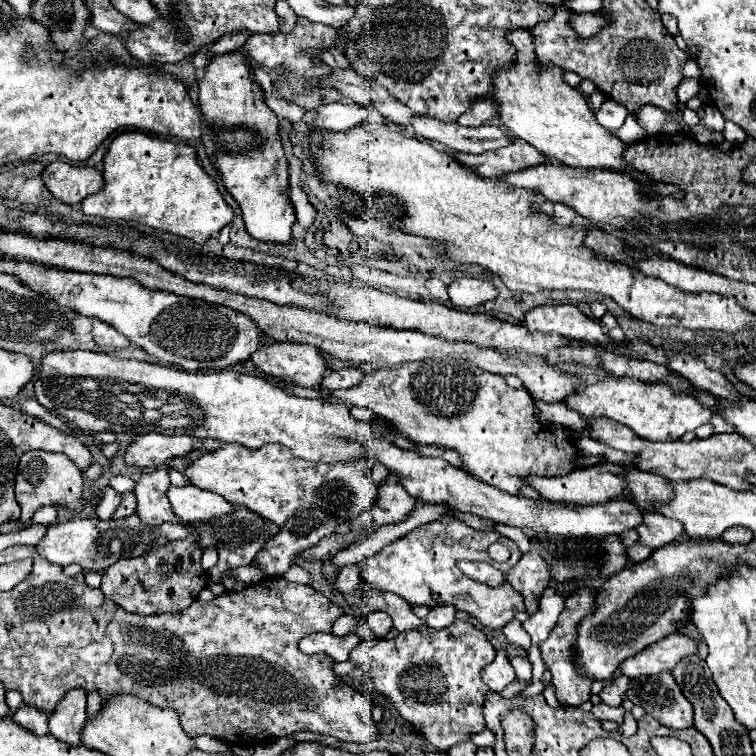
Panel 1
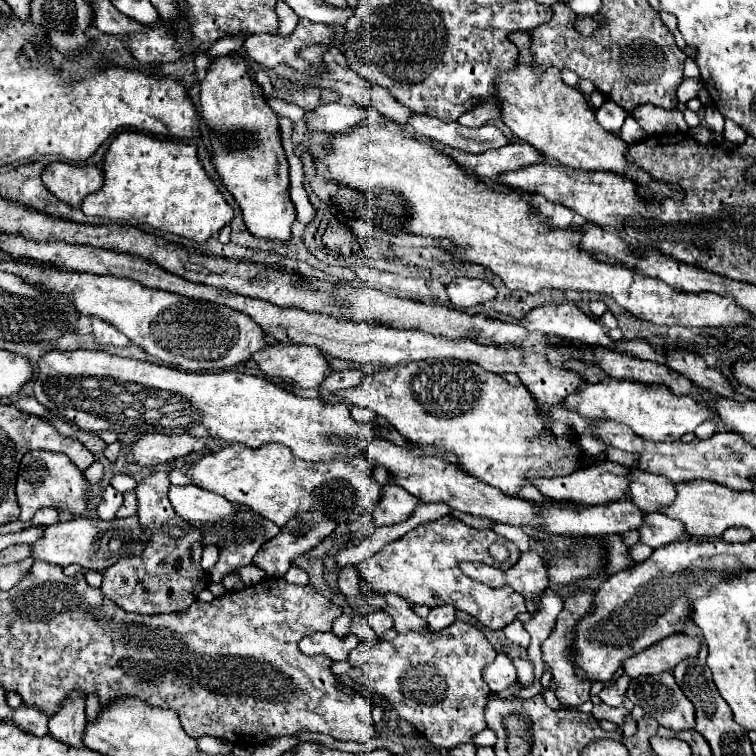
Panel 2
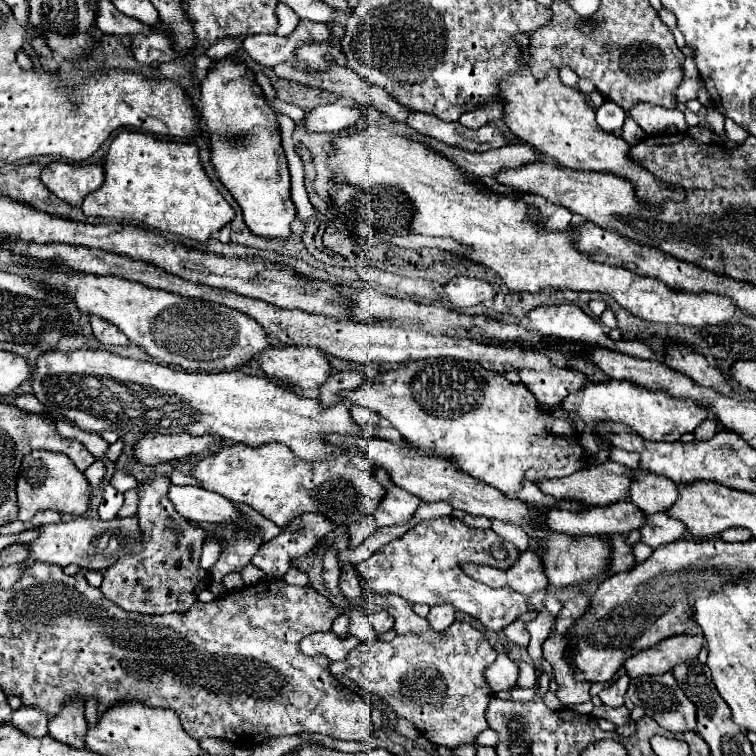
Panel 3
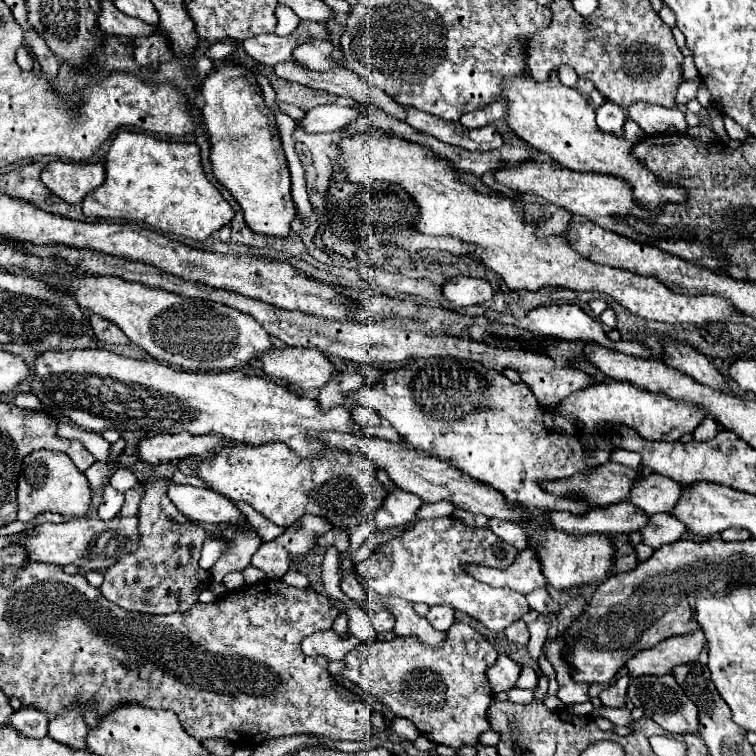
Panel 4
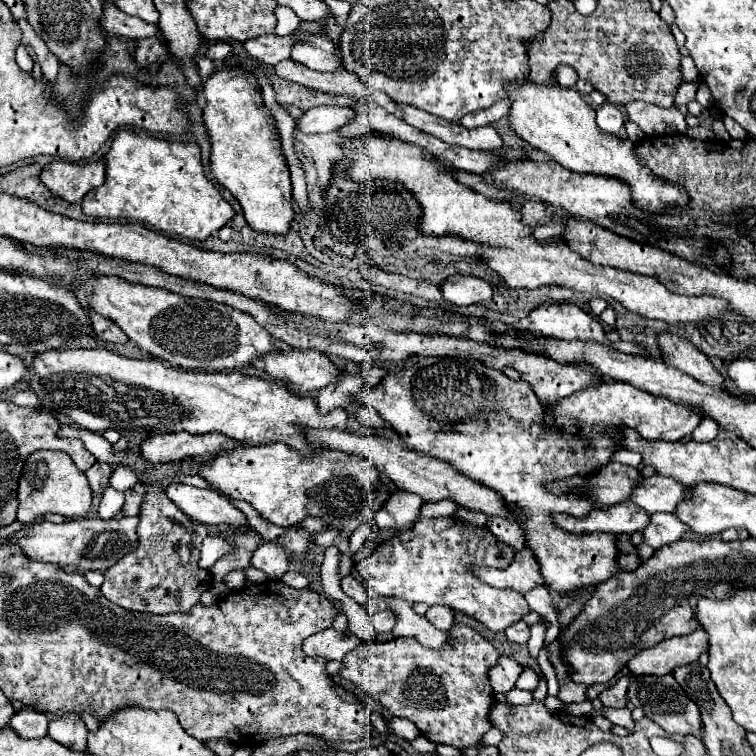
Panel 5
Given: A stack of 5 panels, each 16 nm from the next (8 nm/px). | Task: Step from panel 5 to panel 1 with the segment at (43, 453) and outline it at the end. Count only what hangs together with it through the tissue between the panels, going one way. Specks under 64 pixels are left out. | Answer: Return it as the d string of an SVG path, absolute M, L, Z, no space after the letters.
M42 450L24 452L24 456L20 456L20 464L18 464L18 474L16 474L16 482L14 482L14 494L16 494L16 500L18 500L20 508L22 508L20 522L30 522L32 514L42 506L64 504L66 508L70 508L74 512L80 512L84 508L82 472L64 454L52 454L52 452L42 452Z

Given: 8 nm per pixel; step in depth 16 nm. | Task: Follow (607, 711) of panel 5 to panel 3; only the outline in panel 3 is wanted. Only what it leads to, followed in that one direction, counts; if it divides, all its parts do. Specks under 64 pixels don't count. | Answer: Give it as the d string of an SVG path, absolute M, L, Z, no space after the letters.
M600 704L600 706L594 706L592 716L594 716L594 718L610 720L610 722L614 722L616 726L624 726L626 720L628 720L628 716L630 716L630 710L626 710L624 706L620 706L620 708L612 708L612 706Z

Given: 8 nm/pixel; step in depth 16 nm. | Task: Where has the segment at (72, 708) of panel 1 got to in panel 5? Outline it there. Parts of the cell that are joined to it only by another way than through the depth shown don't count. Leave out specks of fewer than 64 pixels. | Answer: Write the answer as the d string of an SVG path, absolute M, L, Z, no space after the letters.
M64 712L48 724L48 736L72 750L86 750L88 728L78 712Z

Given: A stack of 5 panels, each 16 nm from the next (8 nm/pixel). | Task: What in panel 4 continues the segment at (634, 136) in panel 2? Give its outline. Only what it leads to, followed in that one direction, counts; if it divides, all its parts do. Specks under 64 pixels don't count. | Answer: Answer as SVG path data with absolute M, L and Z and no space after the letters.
M626 120L626 124L624 124L624 138L628 138L628 140L632 140L634 144L636 142L640 142L642 138L644 138L646 134L640 130L640 126L634 122L634 120Z

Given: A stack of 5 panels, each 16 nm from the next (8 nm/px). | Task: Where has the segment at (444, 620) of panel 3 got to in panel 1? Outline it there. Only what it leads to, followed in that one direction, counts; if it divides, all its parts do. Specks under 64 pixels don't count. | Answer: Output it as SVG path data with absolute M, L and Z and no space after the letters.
M450 604L436 606L436 608L432 608L432 610L430 610L430 614L426 616L426 624L428 624L430 628L436 628L436 630L446 628L448 624L452 624L454 614L456 614L456 608L454 608L454 606L450 606Z

